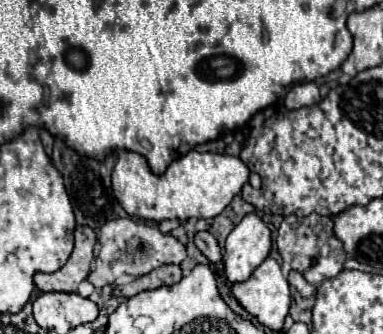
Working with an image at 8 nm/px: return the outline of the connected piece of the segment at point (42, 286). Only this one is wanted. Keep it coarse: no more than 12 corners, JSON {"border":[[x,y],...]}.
{"border":[[77,226],[75,250],[53,274],[35,274],[39,292],[77,292],[91,272],[95,232]]}

